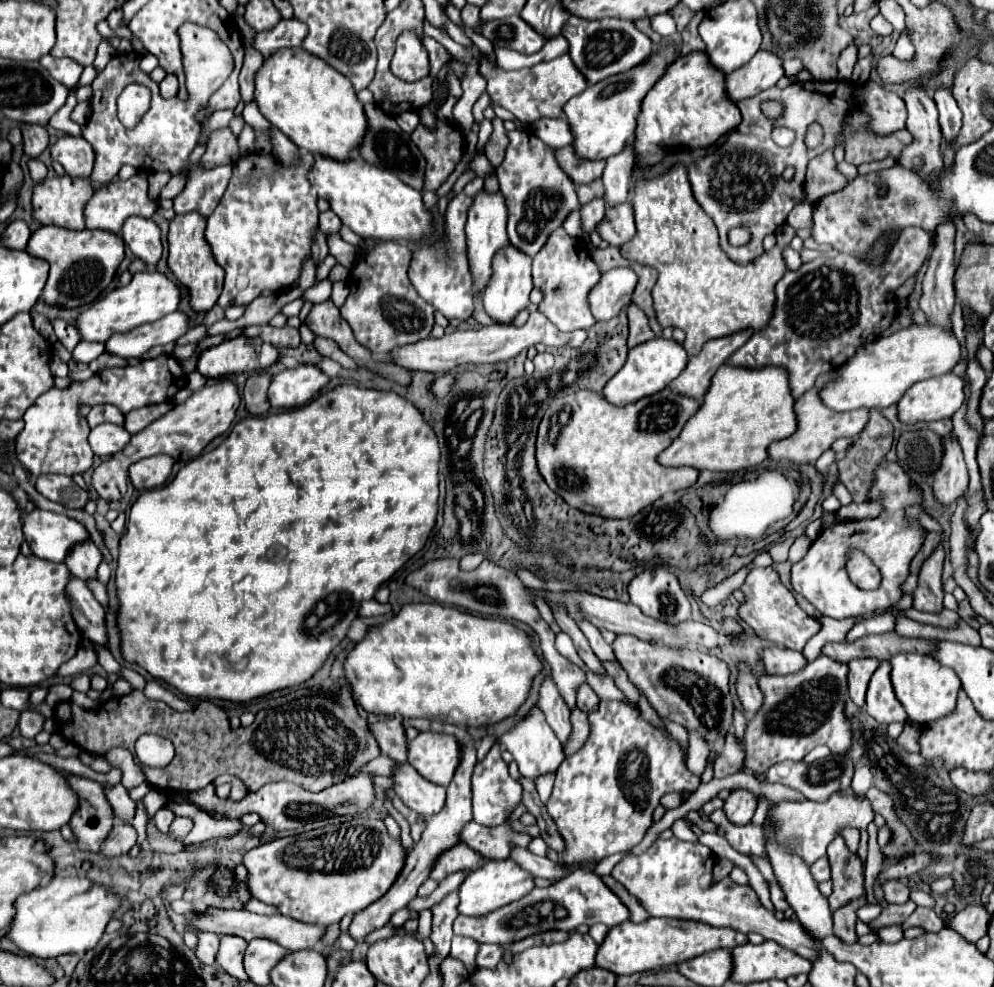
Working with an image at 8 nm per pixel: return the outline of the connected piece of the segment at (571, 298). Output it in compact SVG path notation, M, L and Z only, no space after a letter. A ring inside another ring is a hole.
M559 227L549 235L549 241L543 245L541 253L533 257L533 283L539 291L543 291L539 311L547 315L547 319L561 331L591 329L595 323L587 305L587 295L599 281L601 273L589 253L579 251L575 245L575 239L569 237L563 227Z

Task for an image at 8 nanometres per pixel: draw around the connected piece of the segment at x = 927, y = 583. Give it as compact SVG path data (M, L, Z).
M941 543L919 571L919 587L913 593L915 609L927 613L937 613L943 609L943 587L941 587L943 561L945 561L945 549Z

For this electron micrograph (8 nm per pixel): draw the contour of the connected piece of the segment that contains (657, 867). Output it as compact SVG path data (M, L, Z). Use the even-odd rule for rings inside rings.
M677 837L667 841L657 839L645 853L629 855L613 869L613 877L637 897L649 917L673 917L701 921L713 927L731 927L741 933L759 933L769 941L813 961L817 957L817 943L805 933L799 921L777 919L773 911L765 909L757 893L749 885L737 885L729 877L713 883L713 851L699 841L687 843Z

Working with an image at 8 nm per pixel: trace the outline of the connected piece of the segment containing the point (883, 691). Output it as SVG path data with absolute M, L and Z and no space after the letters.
M881 663L881 667L873 673L867 689L867 705L865 711L879 723L895 723L907 721L907 713L903 705L897 701L891 681L889 681L889 663Z

